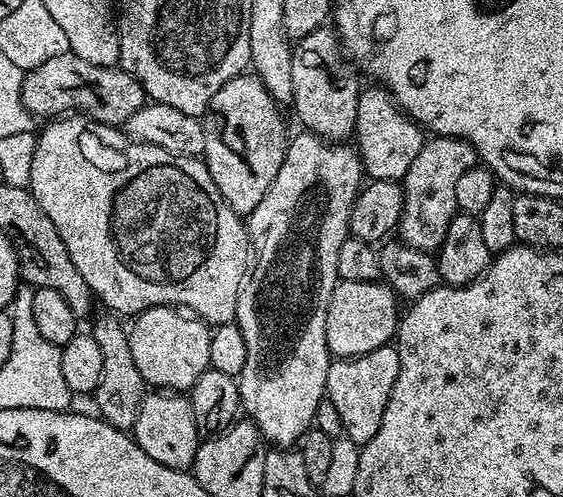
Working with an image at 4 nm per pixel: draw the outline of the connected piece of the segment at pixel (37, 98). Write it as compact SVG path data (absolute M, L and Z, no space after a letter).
M69 52L52 56L22 76L24 108L38 120L53 120L59 116L81 114L109 126L121 127L148 99L144 88L129 72L118 66L88 64Z

